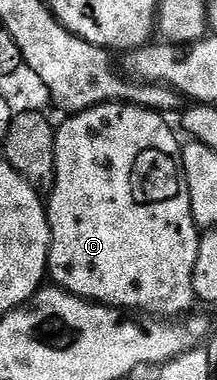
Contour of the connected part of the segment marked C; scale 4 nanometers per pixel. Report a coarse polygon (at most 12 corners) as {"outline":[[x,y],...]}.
{"outline":[[97,105],[56,129],[48,277],[196,305],[179,134]]}

